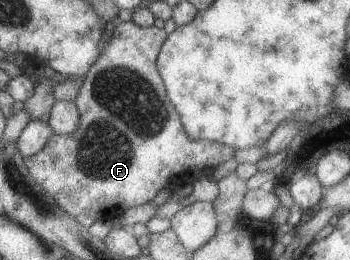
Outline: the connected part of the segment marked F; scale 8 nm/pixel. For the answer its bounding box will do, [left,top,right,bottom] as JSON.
[24,20,236,227]

